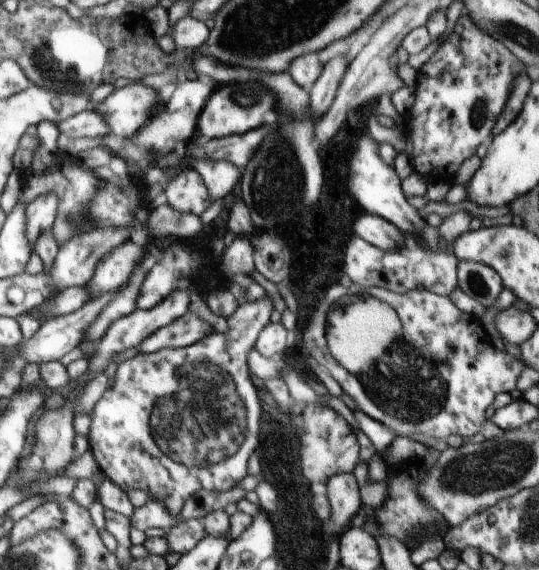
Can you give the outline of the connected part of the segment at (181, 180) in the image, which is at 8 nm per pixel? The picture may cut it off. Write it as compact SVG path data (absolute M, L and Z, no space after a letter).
M195 169L183 171L168 183L162 200L179 212L198 217L212 204L205 181Z

